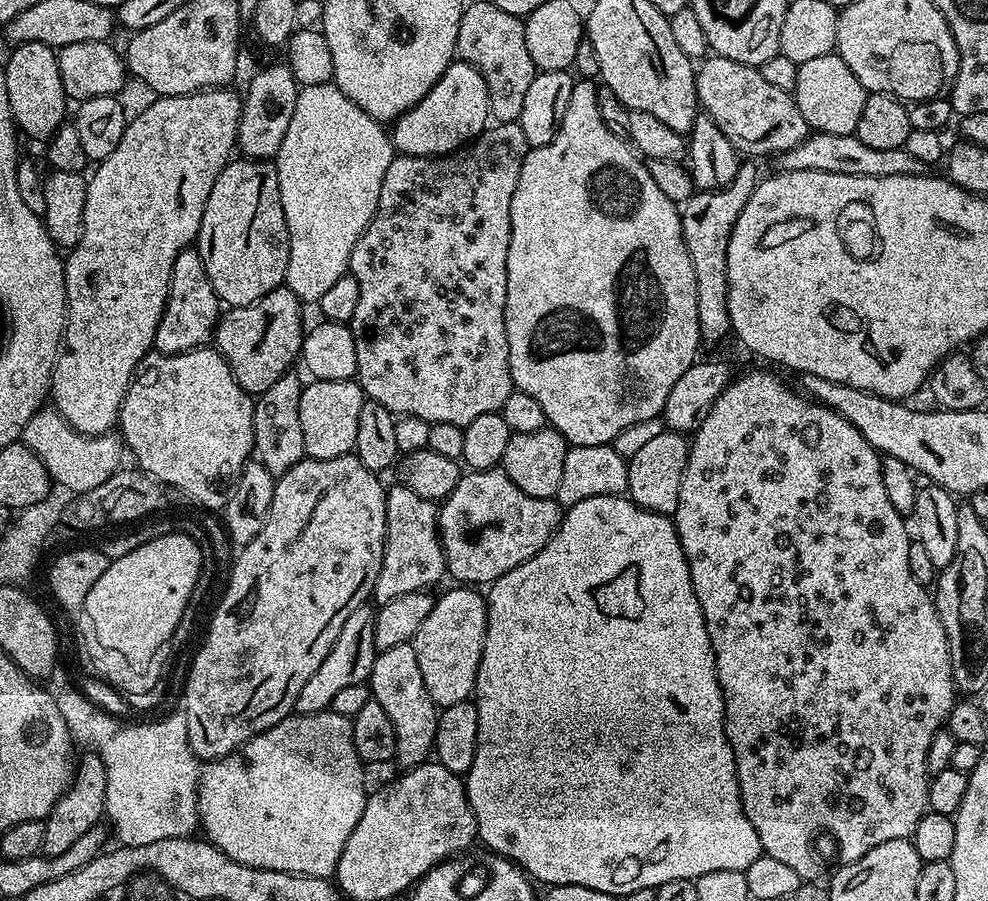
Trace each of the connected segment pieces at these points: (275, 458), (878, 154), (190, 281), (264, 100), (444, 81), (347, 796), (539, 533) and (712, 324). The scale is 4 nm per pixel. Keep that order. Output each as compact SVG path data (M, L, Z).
M289 370L270 390L259 393L255 397L254 410L254 449L255 459L259 460L270 474L279 478L300 460L305 459L304 443L302 442L302 422L298 419L298 402L304 389L302 380L295 376L295 371Z
M812 132L805 140L798 142L790 150L775 157L775 167L782 172L794 170L822 170L830 174L854 174L866 178L890 178L891 176L923 176L926 166L918 162L918 158L910 158L910 154L903 148L894 150L874 150L874 146L866 146L856 135L826 134Z
M189 246L174 258L174 270L170 278L168 301L156 331L155 351L162 354L179 354L192 348L203 348L213 339L216 322L222 315L222 302L216 297L210 278L202 266L202 258L195 247Z
M287 63L268 64L261 72L253 74L248 89L242 92L236 135L239 151L245 157L271 161L278 154L282 138L286 138L286 126L290 126L290 117L294 115L294 102L298 102L299 93L300 88Z
M453 62L426 98L391 125L392 147L401 156L447 156L472 143L489 124L488 91L482 74L474 66Z
M331 710L318 714L290 714L282 722L270 726L262 734L250 738L237 752L223 756L221 760L213 760L203 765L196 785L196 801L200 811L199 827L204 828L203 835L208 843L213 844L222 854L234 858L234 862L242 862L242 866L254 866L262 870L278 870L279 872L293 872L307 876L331 877L336 870L338 858L342 858L342 850L346 846L346 838L354 834L354 826L358 826L358 818L362 818L366 791L364 792L365 765L358 758L358 750L354 750L354 730L352 721L347 716Z
M503 467L495 468L478 468L468 470L463 473L458 482L458 486L454 486L454 490L449 494L438 508L438 523L440 526L440 544L444 547L444 566L449 577L453 576L453 581L459 582L464 586L490 586L498 578L502 578L502 574L506 574L510 570L514 570L514 566L522 566L522 562L526 562L530 558L534 558L534 554L538 554L538 550L542 550L546 546L546 542L550 542L550 538L560 530L560 518L562 515L561 505L555 499L547 500L546 498L530 498L530 494L522 494L522 490L518 490L514 486L514 482L510 482L510 478L504 473Z
M752 162L741 163L738 174L730 186L713 192L693 191L692 197L680 208L682 234L690 262L694 262L694 278L698 282L698 322L700 339L705 345L716 344L732 332L730 310L728 309L728 279L726 278L726 250L730 246L730 234L742 214L742 206L756 189L758 175Z

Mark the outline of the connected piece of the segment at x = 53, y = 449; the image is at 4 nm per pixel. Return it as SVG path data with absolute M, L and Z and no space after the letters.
M52 406L41 407L40 411L30 418L30 422L26 422L22 443L34 450L34 454L38 454L53 485L60 487L61 484L68 494L94 490L94 486L102 486L106 478L121 471L123 464L120 463L123 462L124 456L126 460L126 448L119 435L84 436L71 428L66 418L62 418Z

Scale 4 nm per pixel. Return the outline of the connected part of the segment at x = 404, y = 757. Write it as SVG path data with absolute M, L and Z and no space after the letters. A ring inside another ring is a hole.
M411 643L399 644L385 652L376 653L376 661L366 681L371 699L386 710L386 718L394 726L396 734L395 763L407 770L425 763L433 755L436 742L436 718L438 705L430 698L426 682L422 682L422 669L418 666L418 654Z

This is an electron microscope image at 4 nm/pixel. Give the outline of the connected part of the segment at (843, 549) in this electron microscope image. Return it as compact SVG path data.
M756 368L753 372L742 373L741 376L739 373L724 387L718 402L714 402L710 414L706 414L706 422L702 422L700 429L691 437L686 470L682 474L682 490L678 490L678 510L674 517L676 533L678 542L682 542L682 550L686 554L690 582L694 586L698 606L702 606L706 630L710 634L710 646L714 650L716 673L724 695L724 729L728 735L728 744L732 747L734 754L735 775L740 783L742 806L746 810L746 818L750 818L750 826L754 826L754 831L758 834L761 853L775 858L777 862L783 862L786 866L791 866L794 874L798 874L801 881L804 882L818 879L824 871L827 873L839 865L854 862L858 858L862 858L862 854L870 854L870 850L874 850L874 846L882 846L882 842L907 840L911 837L914 826L918 826L924 813L929 811L928 751L930 741L934 739L934 734L938 734L947 725L948 715L952 713L952 706L958 700L958 689L952 680L952 663L950 662L946 630L938 618L933 593L925 585L920 584L918 578L914 578L914 574L910 574L910 528L909 525L908 528L904 525L907 524L905 517L900 516L898 510L894 510L894 505L886 494L886 486L882 486L881 459L881 453L877 452L874 446L870 446L870 442L866 442L866 438L862 438L862 434L858 430L854 430L854 426L850 426L850 422L846 422L846 418L842 418L826 405L817 404L816 401L800 395L791 383L783 384L774 373L763 372L762 369Z

